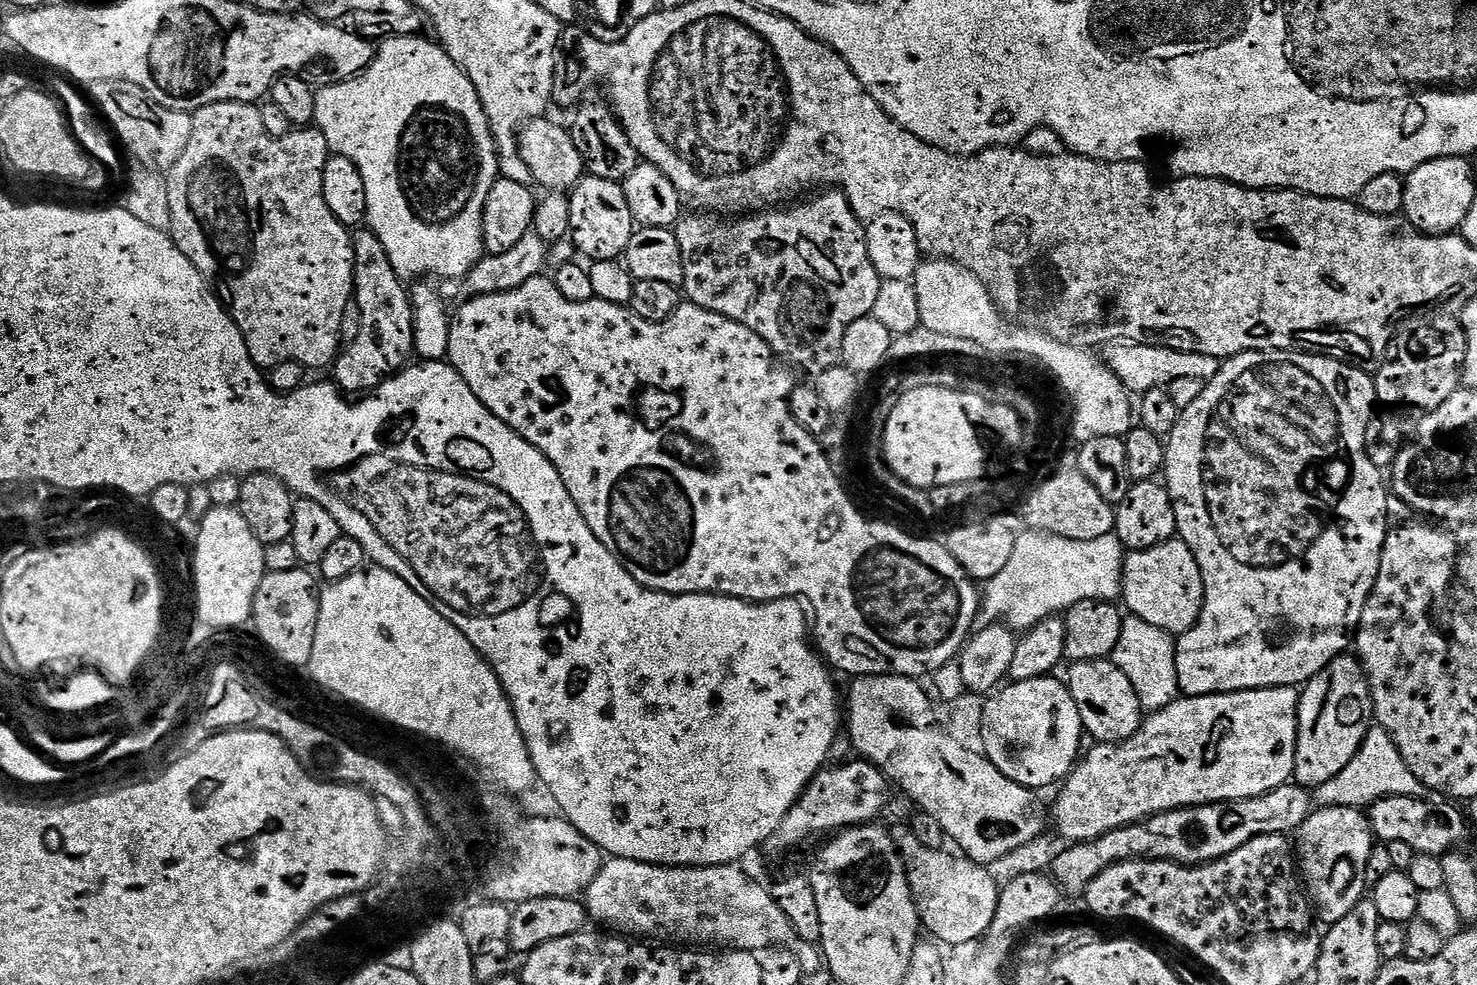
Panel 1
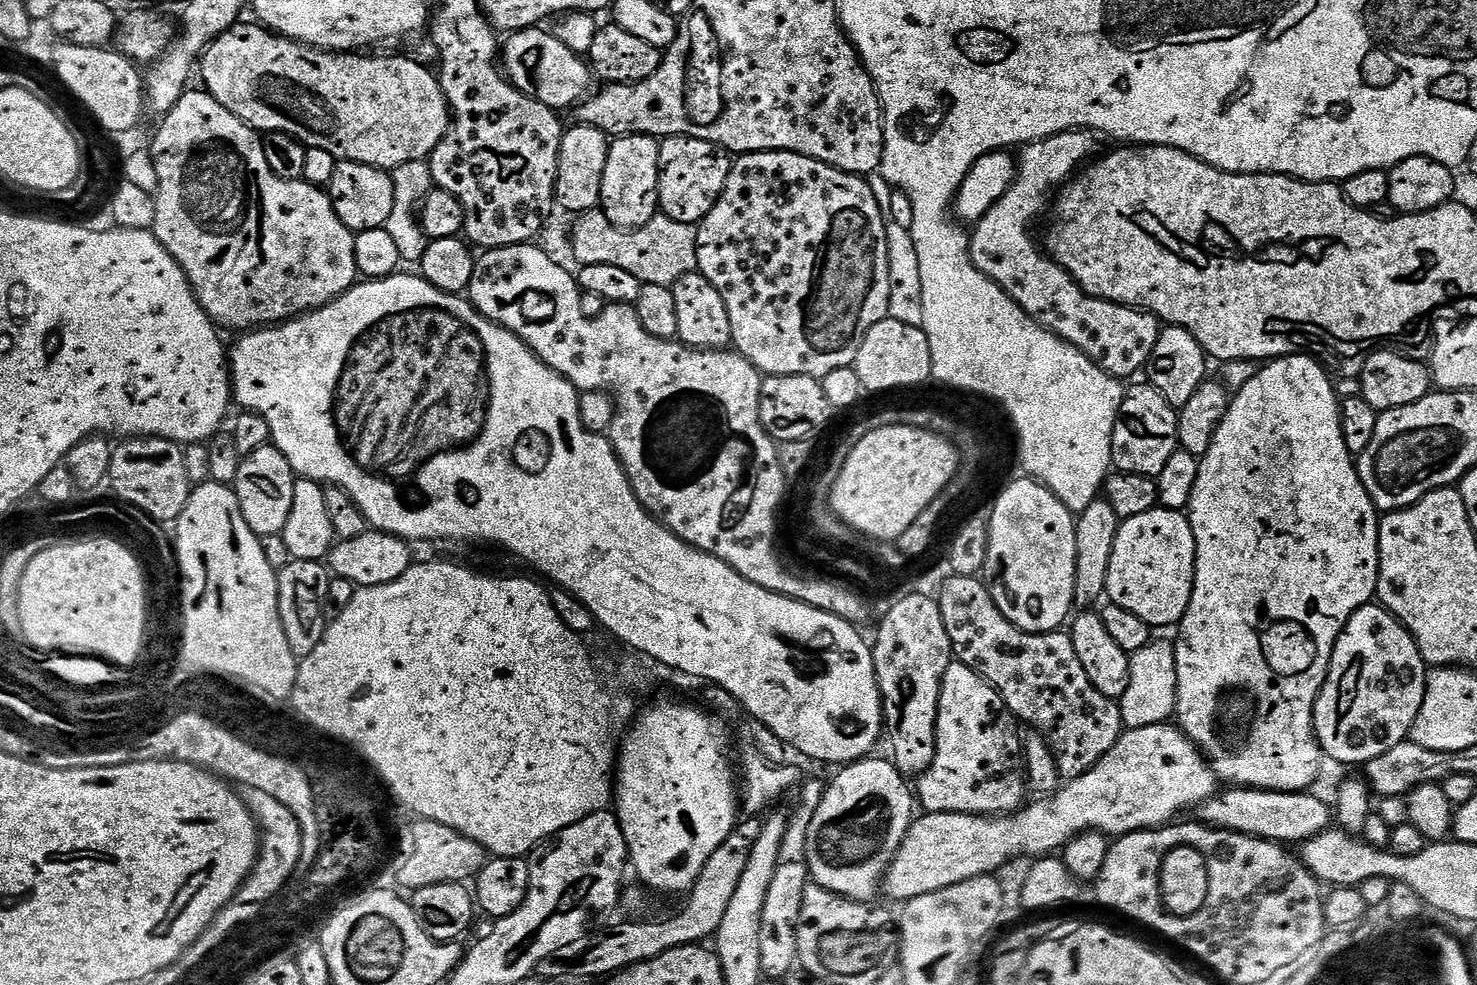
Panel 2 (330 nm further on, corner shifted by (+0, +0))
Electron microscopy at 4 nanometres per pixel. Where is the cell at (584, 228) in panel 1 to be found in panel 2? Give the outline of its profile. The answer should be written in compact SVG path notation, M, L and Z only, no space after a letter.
M618 136L609 143L606 171L602 173L599 207L619 228L641 228L658 215L660 207L660 140L654 136Z

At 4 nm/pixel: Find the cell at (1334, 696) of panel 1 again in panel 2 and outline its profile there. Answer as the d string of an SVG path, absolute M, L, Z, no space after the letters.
M1376 602L1359 608L1336 639L1332 667L1328 669L1328 677L1320 688L1314 706L1312 727L1316 730L1316 739L1320 742L1323 755L1340 764L1367 766L1374 758L1378 758L1378 754L1386 754L1386 750L1409 739L1418 718L1418 710L1422 710L1429 671L1416 639L1393 612Z

